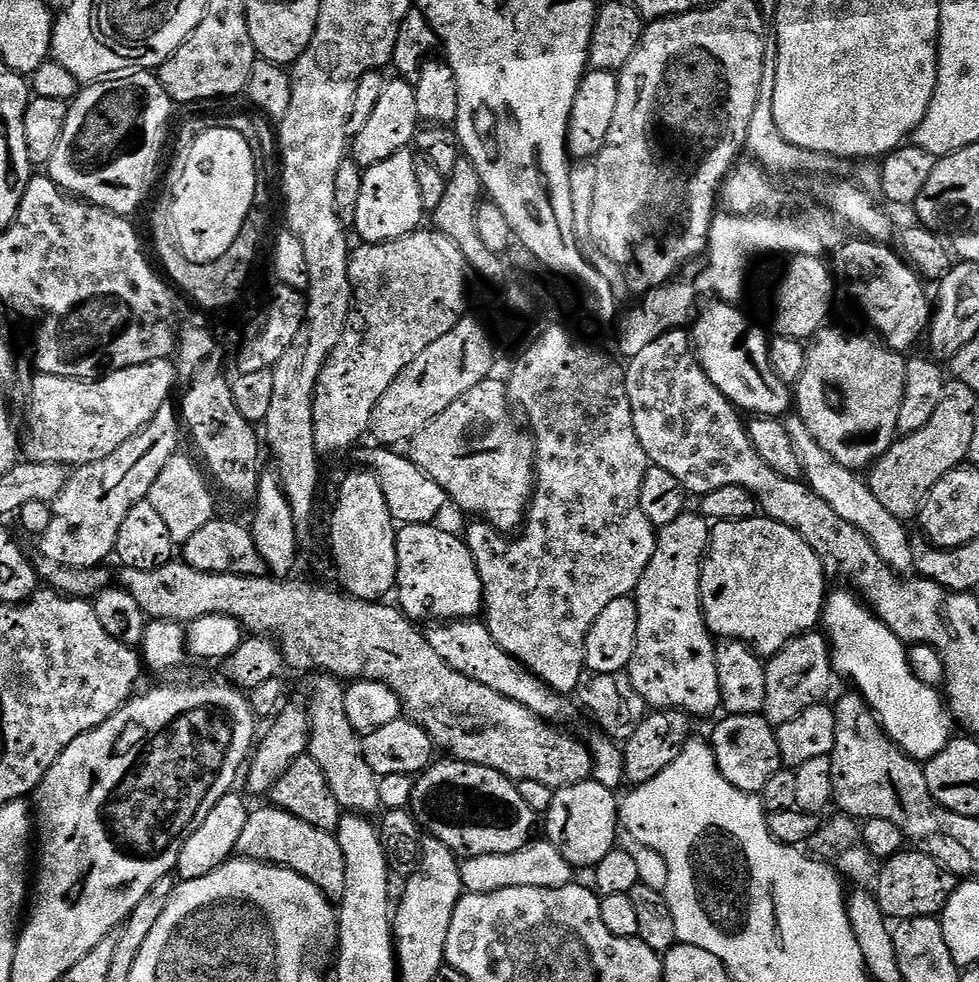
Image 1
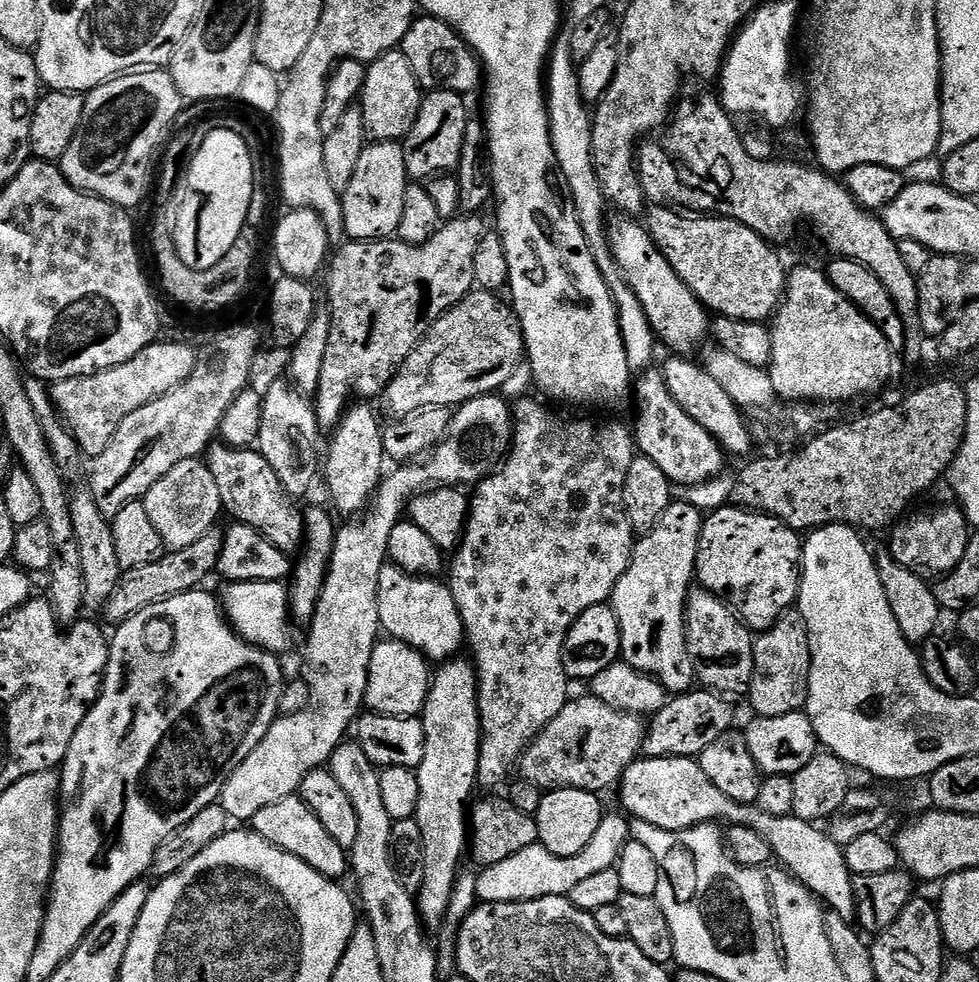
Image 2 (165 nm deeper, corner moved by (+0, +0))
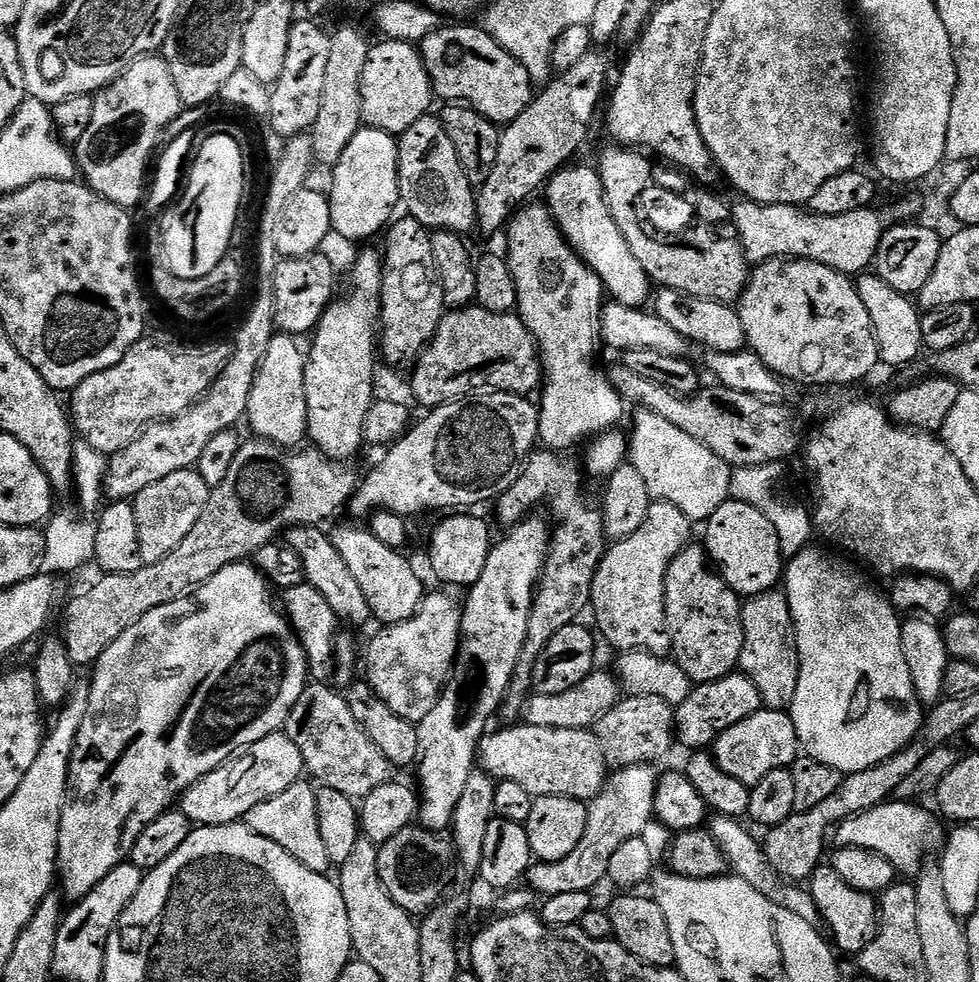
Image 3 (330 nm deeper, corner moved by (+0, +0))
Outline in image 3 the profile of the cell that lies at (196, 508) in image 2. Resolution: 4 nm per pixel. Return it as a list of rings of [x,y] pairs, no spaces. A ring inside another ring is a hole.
[[[187,468],[166,474],[162,482],[146,486],[146,490],[134,497],[132,509],[138,518],[138,546],[145,564],[162,562],[162,558],[173,552],[186,534],[194,530],[194,522],[198,522],[198,518],[202,518],[202,510],[206,510],[209,491],[200,473]]]

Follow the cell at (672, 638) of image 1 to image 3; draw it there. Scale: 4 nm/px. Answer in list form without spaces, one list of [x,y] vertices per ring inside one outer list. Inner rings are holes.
[[[653,500],[646,522],[630,538],[615,541],[605,551],[594,574],[590,612],[596,615],[595,627],[608,644],[620,652],[642,648],[646,652],[667,653],[670,636],[666,631],[664,582],[666,570],[683,548],[693,539],[694,524],[678,506],[668,501]]]

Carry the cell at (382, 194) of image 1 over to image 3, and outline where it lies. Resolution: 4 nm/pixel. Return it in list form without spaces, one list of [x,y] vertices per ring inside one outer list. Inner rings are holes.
[[[362,126],[358,134],[346,146],[342,158],[331,169],[332,189],[327,189],[326,195],[330,202],[330,218],[332,219],[332,232],[340,235],[344,240],[368,240],[371,236],[379,237],[387,229],[397,215],[396,207],[401,207],[400,175],[398,174],[398,154],[400,146],[397,137],[383,132],[377,128]]]

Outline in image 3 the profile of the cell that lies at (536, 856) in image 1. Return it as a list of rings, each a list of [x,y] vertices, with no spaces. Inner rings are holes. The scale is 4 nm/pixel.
[[[635,764],[613,771],[604,789],[588,804],[586,834],[582,834],[582,842],[578,842],[574,851],[558,862],[533,863],[526,877],[527,887],[547,898],[554,894],[570,894],[573,890],[592,892],[595,884],[605,883],[610,858],[618,846],[630,838],[643,836],[646,826],[653,823],[658,779],[658,772],[654,769],[652,764]]]

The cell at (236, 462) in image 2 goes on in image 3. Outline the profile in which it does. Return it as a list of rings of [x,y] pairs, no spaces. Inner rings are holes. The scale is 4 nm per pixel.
[[[303,524],[289,528],[286,533],[287,547],[292,548],[294,554],[298,554],[298,558],[302,558],[305,581],[313,584],[318,594],[326,598],[330,610],[334,610],[337,621],[344,623],[345,620],[348,624],[364,624],[367,620],[371,621],[372,611],[362,594],[362,589],[358,587],[354,574],[350,574],[350,569],[342,559],[342,554],[338,554],[331,535],[327,531],[323,532],[324,530],[323,527],[315,524]]]

